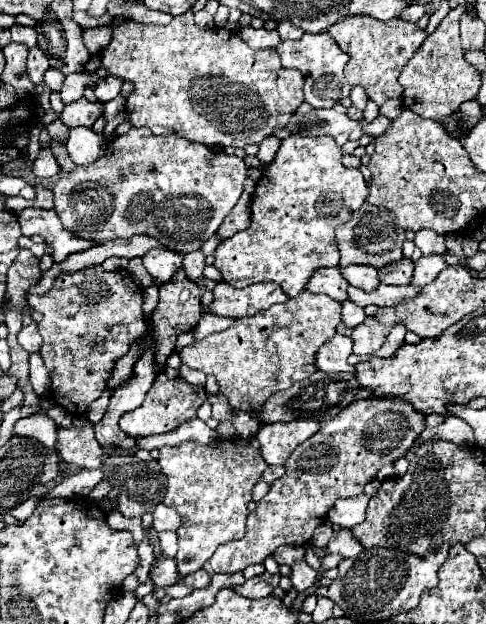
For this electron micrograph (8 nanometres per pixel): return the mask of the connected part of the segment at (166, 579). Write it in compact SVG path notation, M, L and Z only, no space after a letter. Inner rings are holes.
M153 528L149 530L151 534L151 546L155 552L155 560L151 564L151 580L155 586L171 586L177 582L177 566L173 558L165 558L159 546L159 532Z

